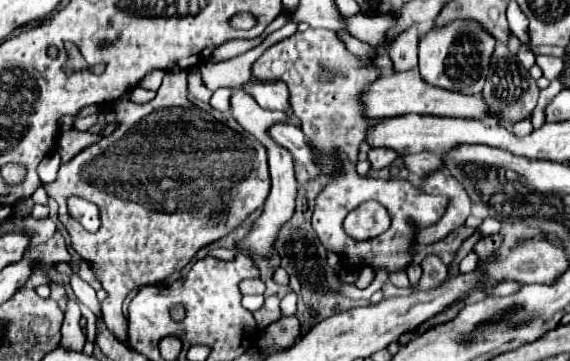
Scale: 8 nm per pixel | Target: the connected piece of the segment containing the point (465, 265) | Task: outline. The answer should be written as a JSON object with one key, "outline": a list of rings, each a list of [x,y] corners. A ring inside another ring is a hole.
{"outline":[[[471,251],[459,264],[459,272],[466,274],[472,272],[477,267],[479,258],[477,254]]]}

